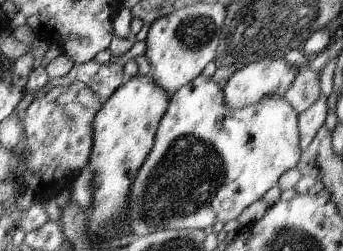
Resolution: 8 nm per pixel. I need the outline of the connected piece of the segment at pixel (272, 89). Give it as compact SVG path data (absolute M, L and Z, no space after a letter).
M261 59L235 72L225 85L227 106L240 109L265 97L283 97L296 78L299 68L285 59Z

